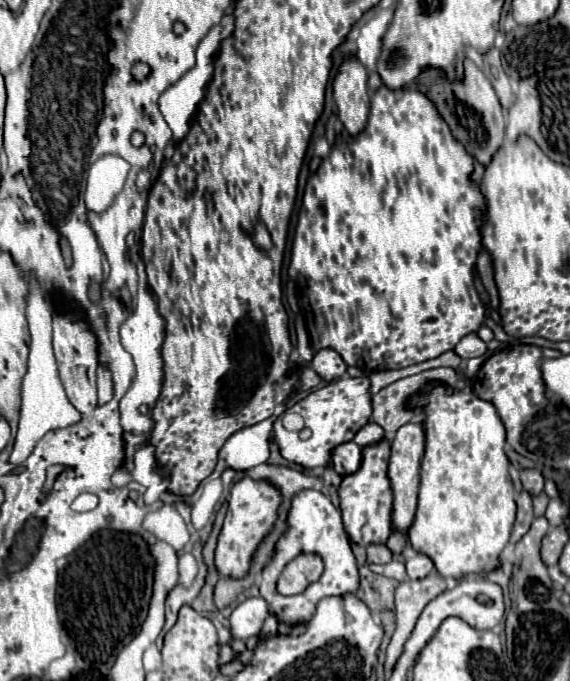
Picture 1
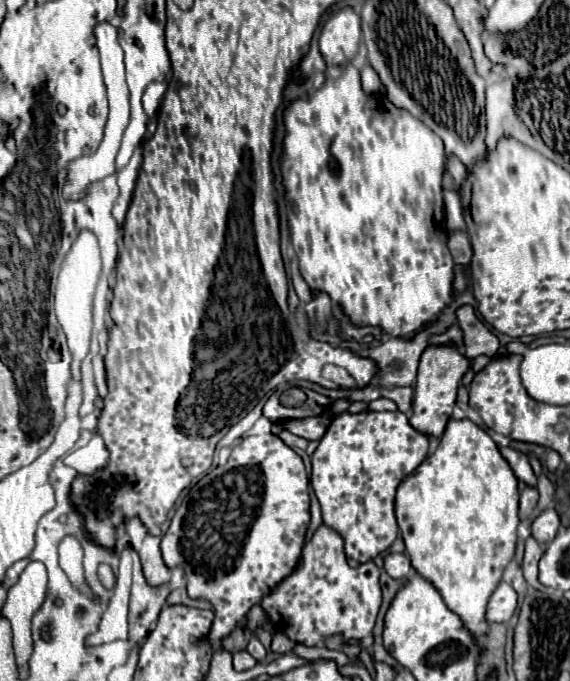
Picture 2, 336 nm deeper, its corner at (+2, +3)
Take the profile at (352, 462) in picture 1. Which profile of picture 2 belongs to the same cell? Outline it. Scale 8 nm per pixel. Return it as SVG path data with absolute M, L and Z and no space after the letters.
M308 417L300 421L284 421L284 425L274 425L272 433L280 433L282 429L288 429L290 433L304 437L308 441L320 441L330 427L330 417Z

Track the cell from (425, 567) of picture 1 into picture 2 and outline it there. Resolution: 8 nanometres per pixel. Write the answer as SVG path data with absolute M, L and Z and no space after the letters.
M392 553L392 555L388 555L384 559L384 569L394 579L406 579L412 573L412 563L410 563L410 559L406 555Z

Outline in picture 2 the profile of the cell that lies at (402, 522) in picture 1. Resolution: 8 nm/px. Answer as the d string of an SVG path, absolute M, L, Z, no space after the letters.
M428 347L422 353L420 367L418 367L418 381L412 399L412 417L408 419L416 431L428 435L430 439L438 439L444 433L444 427L452 417L452 409L456 403L458 381L462 379L468 367L470 361L464 355L460 355L454 347Z

